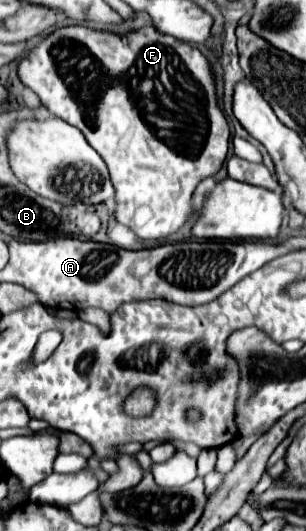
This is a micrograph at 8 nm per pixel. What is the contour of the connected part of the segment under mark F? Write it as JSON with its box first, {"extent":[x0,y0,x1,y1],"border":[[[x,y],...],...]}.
{"extent":[18,25,230,239],"border":[[[70,25],[70,27],[60,27],[54,33],[50,33],[48,37],[44,37],[20,63],[18,63],[18,77],[20,81],[30,87],[42,101],[42,105],[56,117],[64,119],[66,123],[78,127],[86,141],[100,153],[100,157],[104,159],[108,171],[110,171],[110,181],[116,189],[116,209],[114,209],[114,217],[118,223],[126,225],[128,229],[132,229],[140,239],[166,239],[170,233],[176,233],[184,221],[190,217],[192,213],[192,193],[194,187],[206,179],[212,177],[220,171],[226,153],[228,153],[228,141],[230,141],[230,127],[226,117],[222,115],[220,107],[218,107],[218,99],[216,99],[216,81],[214,81],[214,71],[206,59],[206,55],[202,55],[194,45],[180,41],[176,37],[164,35],[160,33],[156,27],[144,27],[140,31],[132,31],[132,33],[124,33],[124,35],[116,35],[116,33],[108,33],[108,31],[96,31],[96,29],[88,29],[82,25]]]}

